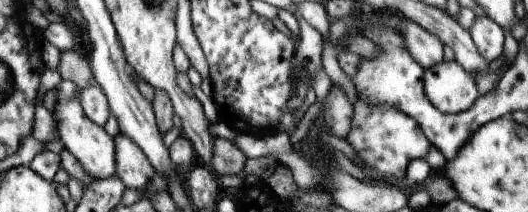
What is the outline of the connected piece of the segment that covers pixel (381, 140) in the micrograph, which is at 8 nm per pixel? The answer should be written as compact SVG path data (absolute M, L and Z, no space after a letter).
M357 97L352 103L351 129L344 140L355 151L357 159L375 173L405 177L407 162L411 159L424 159L430 143L424 137L418 123L397 106L368 106Z

